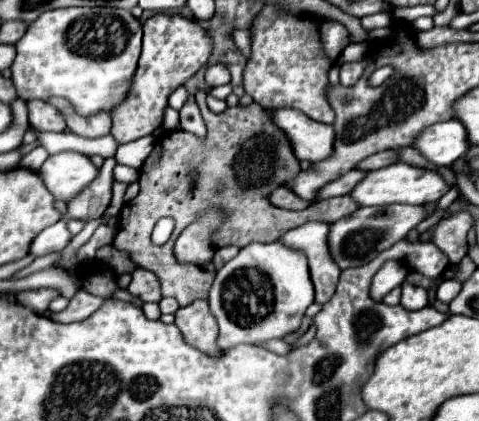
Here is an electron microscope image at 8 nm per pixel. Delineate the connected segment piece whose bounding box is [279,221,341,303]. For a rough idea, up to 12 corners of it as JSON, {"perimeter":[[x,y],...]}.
{"perimeter":[[311,221],[279,241],[305,251],[315,301],[327,303],[339,281],[329,223]]}

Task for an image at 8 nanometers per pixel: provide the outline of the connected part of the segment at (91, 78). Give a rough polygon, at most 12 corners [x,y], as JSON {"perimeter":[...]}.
{"perimeter":[[109,7],[35,19],[11,65],[21,99],[79,115],[125,101],[141,23]]}

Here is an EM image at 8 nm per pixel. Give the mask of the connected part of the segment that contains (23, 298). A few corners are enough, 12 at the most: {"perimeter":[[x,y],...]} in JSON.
{"perimeter":[[49,289],[21,291],[17,299],[45,313],[57,293]]}

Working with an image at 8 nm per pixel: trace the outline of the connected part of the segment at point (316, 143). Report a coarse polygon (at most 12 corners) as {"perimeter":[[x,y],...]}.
{"perimeter":[[297,109],[269,113],[301,161],[333,155],[333,125]]}

